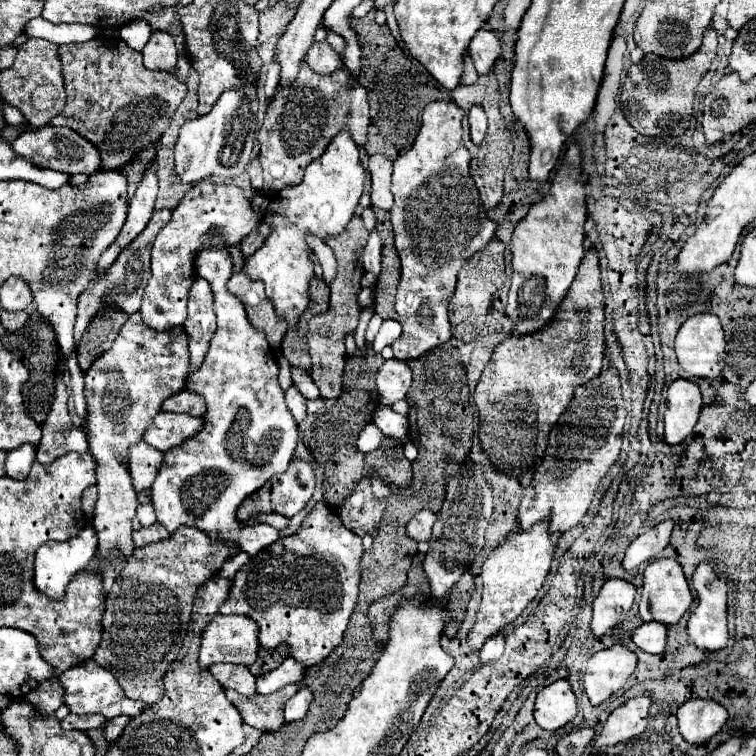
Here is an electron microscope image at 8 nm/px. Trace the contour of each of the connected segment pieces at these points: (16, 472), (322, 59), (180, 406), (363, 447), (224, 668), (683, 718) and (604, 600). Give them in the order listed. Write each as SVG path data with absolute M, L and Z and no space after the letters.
M22 445L14 451L10 451L6 457L6 465L4 465L6 477L26 479L34 459L36 459L36 447L34 445Z
M326 40L315 41L306 53L306 63L310 65L312 71L320 75L330 75L340 67L340 57Z
M182 389L182 393L176 393L174 397L168 397L164 401L162 409L166 412L188 413L202 417L206 413L206 403L198 393L194 393L190 389Z
M368 423L368 425L362 429L356 447L358 447L360 453L370 453L370 451L374 451L374 449L380 447L382 437L384 437L384 433L382 433L374 423Z
M216 663L209 668L214 678L230 689L236 689L242 695L254 695L256 691L256 677L248 671L248 667L244 665L236 665L232 663Z
M688 699L678 707L678 727L682 737L688 743L706 743L712 735L716 735L726 719L728 711L712 701L712 699Z
M608 579L594 599L594 615L590 623L594 637L602 637L608 629L622 623L634 603L634 597L636 587L630 581Z

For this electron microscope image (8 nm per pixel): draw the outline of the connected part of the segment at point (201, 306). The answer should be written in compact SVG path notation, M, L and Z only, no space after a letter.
M196 279L188 297L188 317L184 321L190 351L190 369L196 371L202 365L208 343L216 329L216 315L212 309L212 289L204 279Z

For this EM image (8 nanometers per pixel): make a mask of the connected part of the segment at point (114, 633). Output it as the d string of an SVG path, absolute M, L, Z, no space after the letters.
M178 527L170 539L162 539L146 547L134 549L132 557L128 559L122 573L116 577L114 587L106 599L106 611L102 619L102 641L92 657L98 665L114 673L118 683L122 683L126 697L140 699L148 705L160 701L164 689L164 673L176 659L182 647L182 639L186 637L196 589L206 579L212 579L220 571L222 563L236 553L240 553L238 545L230 547L228 543L224 543L224 539L212 539L208 533L202 533L194 527Z

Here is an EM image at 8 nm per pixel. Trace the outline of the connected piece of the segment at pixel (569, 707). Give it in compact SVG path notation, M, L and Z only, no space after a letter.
M560 679L544 687L536 697L534 719L542 729L556 731L572 721L576 715L576 697L568 679Z

